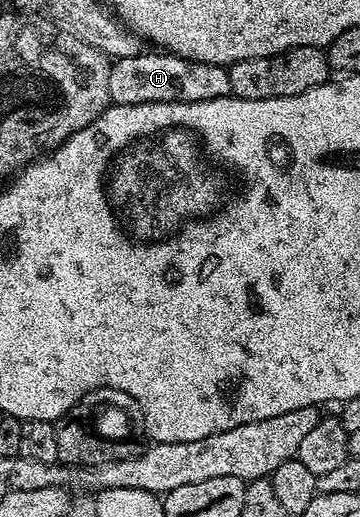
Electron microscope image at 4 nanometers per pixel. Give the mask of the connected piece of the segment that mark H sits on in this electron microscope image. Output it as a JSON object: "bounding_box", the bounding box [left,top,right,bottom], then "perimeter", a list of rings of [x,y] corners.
{"bounding_box":[108,51,231,105],"perimeter":[[[143,51],[135,57],[119,57],[108,75],[110,99],[116,105],[140,103],[196,103],[231,96],[230,71],[216,63],[200,63],[165,51]]]}

